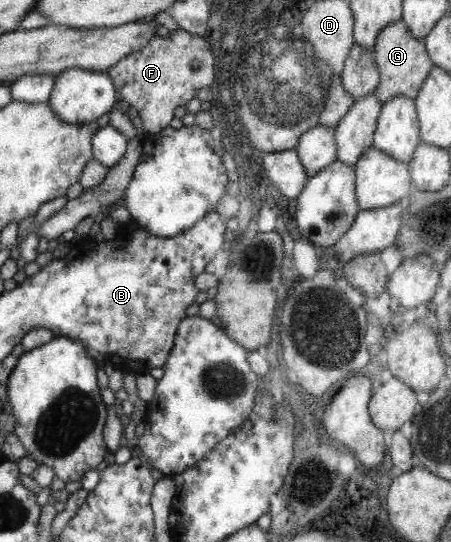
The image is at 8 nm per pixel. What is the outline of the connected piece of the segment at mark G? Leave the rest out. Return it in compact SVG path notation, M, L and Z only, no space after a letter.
M399 20L390 23L381 31L381 34L377 36L373 51L381 73L379 86L374 92L378 100L381 103L386 103L388 99L396 97L396 95L406 95L413 100L434 66L433 61L425 51L424 42L416 39L416 36L412 35Z

